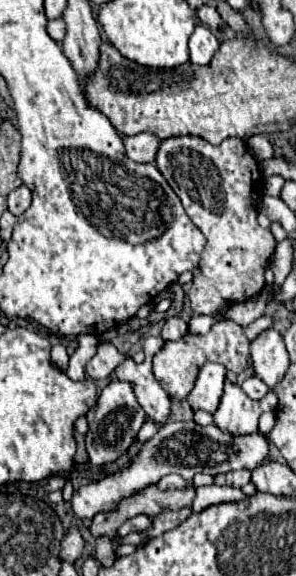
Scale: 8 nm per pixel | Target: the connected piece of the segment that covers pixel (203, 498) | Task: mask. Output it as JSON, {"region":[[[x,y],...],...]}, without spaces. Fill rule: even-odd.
{"region":[[[206,485],[206,487],[198,487],[196,489],[196,497],[192,503],[192,511],[200,513],[202,509],[216,505],[216,503],[228,503],[228,501],[240,501],[244,493],[240,489],[234,487],[220,487],[220,485]]]}

